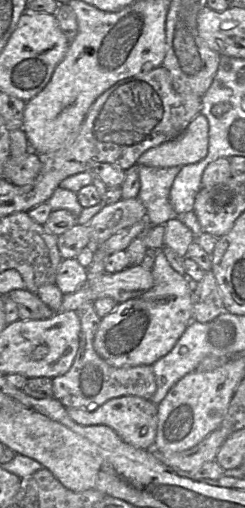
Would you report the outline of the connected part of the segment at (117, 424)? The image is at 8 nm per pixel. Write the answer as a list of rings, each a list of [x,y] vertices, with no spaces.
[[[126,395],[112,398],[98,407],[68,408],[69,417],[81,425],[107,425],[125,442],[142,449],[154,449],[158,409],[150,399]]]

